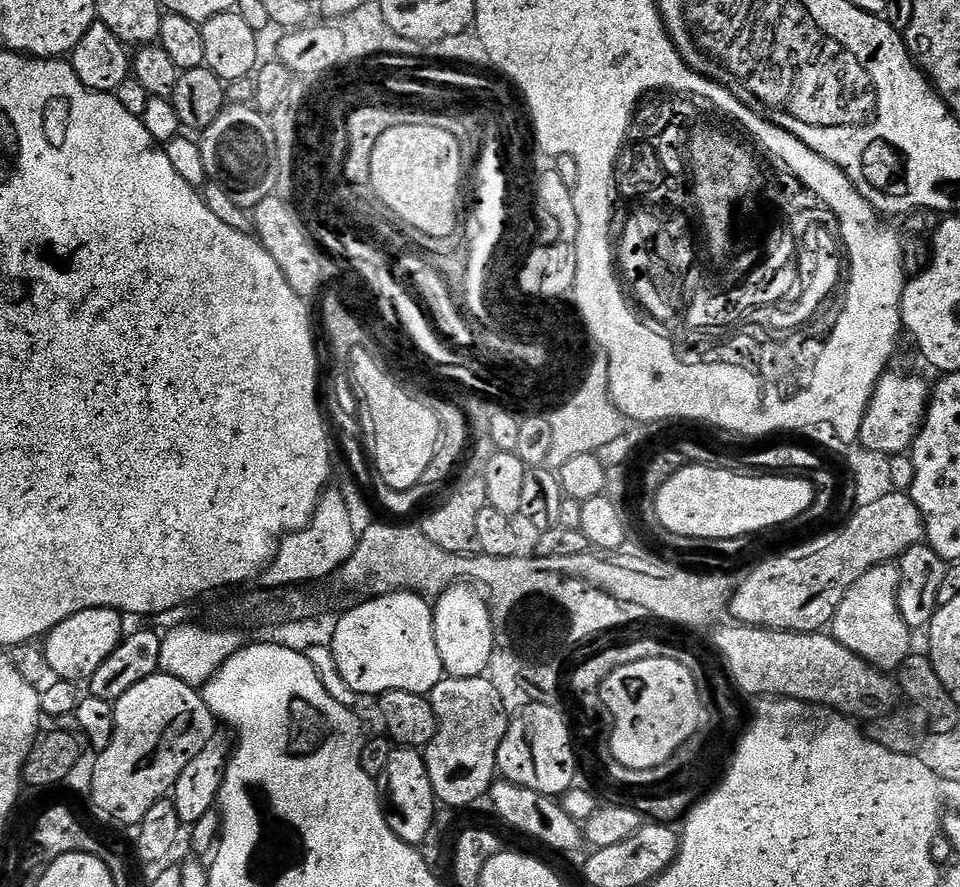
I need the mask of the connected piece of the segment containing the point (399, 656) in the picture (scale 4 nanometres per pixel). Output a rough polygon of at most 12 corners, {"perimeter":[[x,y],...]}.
{"perimeter":[[391,592],[343,613],[330,647],[360,698],[446,676],[433,605]]}

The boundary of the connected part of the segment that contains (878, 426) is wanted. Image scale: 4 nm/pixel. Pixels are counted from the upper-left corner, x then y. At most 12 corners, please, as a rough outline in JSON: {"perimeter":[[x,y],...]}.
{"perimeter":[[885,371],[858,444],[907,453],[924,425],[930,384]]}

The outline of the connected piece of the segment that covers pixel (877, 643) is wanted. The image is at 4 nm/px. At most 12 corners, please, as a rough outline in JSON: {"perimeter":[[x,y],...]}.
{"perimeter":[[879,564],[846,590],[830,635],[889,674],[913,651],[899,572]]}

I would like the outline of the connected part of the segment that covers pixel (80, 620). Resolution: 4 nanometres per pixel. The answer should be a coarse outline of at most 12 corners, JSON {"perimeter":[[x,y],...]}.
{"perimeter":[[87,608],[43,641],[57,681],[87,682],[126,635],[114,608]]}

